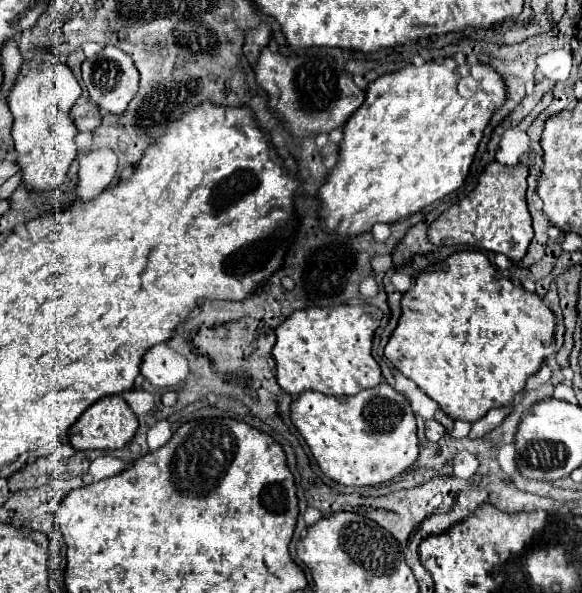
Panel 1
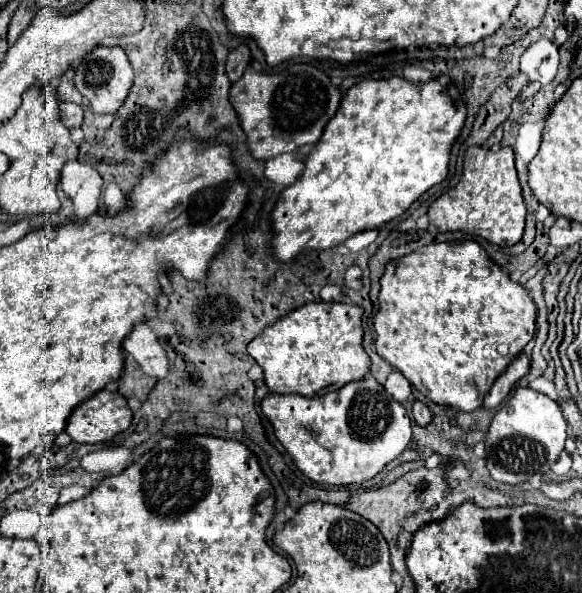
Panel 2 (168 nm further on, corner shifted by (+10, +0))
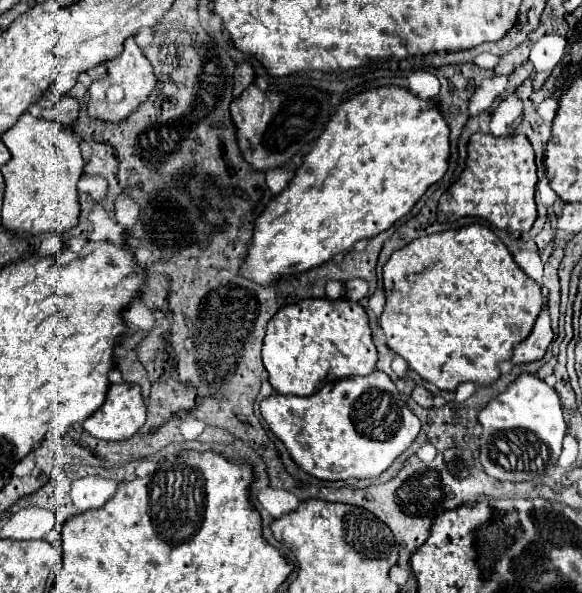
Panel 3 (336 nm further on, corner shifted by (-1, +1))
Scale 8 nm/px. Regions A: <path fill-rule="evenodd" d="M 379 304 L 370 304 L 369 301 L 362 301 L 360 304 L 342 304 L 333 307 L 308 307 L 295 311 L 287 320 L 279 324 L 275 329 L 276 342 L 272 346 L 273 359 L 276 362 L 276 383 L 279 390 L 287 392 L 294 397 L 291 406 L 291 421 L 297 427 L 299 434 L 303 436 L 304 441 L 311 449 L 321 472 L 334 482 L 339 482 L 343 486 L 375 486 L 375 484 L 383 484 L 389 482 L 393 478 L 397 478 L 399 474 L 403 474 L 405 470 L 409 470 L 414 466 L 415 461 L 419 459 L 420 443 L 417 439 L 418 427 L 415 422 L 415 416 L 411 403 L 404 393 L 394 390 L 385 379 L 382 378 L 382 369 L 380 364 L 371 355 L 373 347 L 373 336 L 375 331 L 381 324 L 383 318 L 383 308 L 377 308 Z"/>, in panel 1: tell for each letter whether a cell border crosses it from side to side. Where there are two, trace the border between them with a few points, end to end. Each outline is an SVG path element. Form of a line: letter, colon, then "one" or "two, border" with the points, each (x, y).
A: two, border (382, 378), (373, 387), (352, 395), (330, 395), (320, 391), (307, 390), (294, 398)

